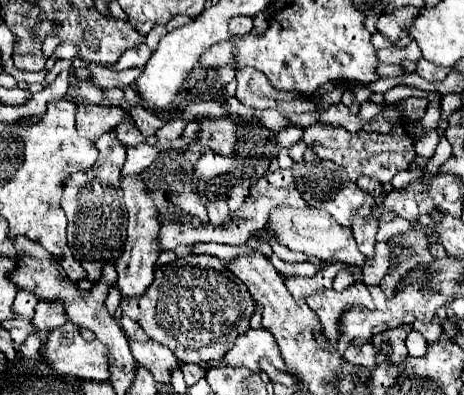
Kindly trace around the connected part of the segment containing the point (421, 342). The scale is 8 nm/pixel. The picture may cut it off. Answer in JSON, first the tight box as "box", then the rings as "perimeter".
{"box":[406,331,426,357],"perimeter":[[[410,331],[406,337],[406,347],[412,357],[422,357],[426,353],[426,339],[418,331]]]}

